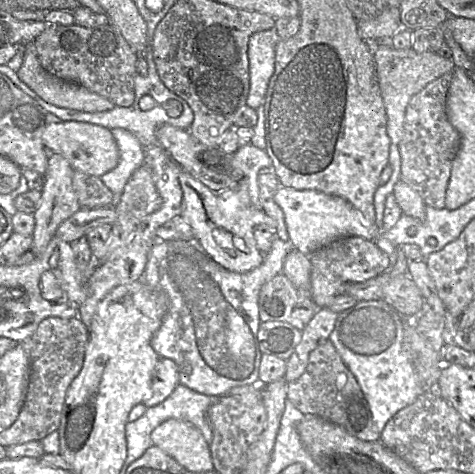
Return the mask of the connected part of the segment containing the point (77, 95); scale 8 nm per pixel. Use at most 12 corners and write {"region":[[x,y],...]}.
{"region":[[34,43],[18,78],[49,104],[83,112],[115,105],[47,72]]}

